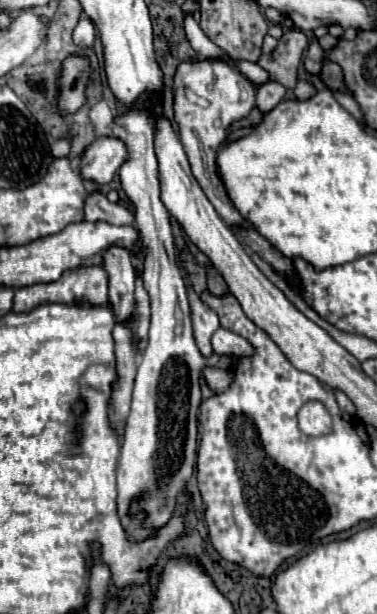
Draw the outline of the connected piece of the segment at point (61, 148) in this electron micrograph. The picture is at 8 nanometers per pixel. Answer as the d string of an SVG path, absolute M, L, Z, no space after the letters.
M60 138L60 140L56 140L56 142L50 146L52 156L54 156L54 158L64 158L64 156L68 156L68 154L70 154L70 146L72 146L72 140L70 140L70 138Z

